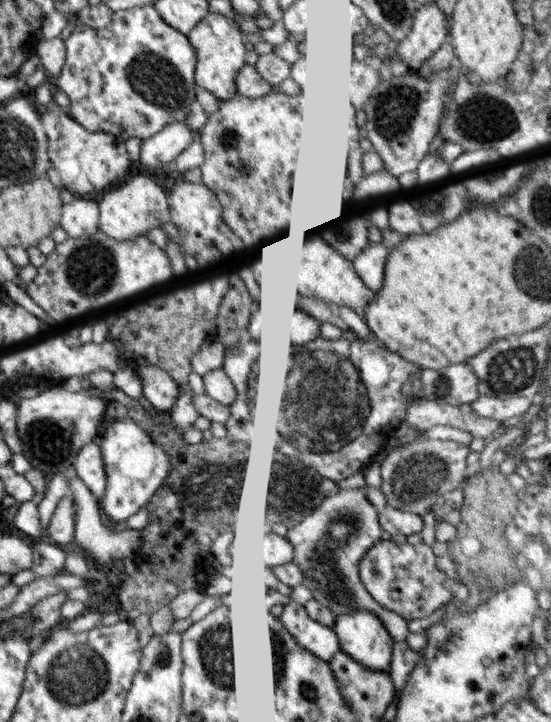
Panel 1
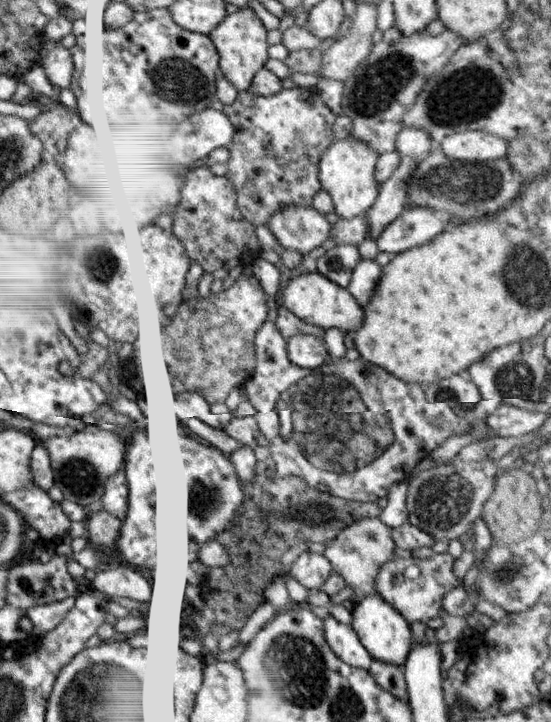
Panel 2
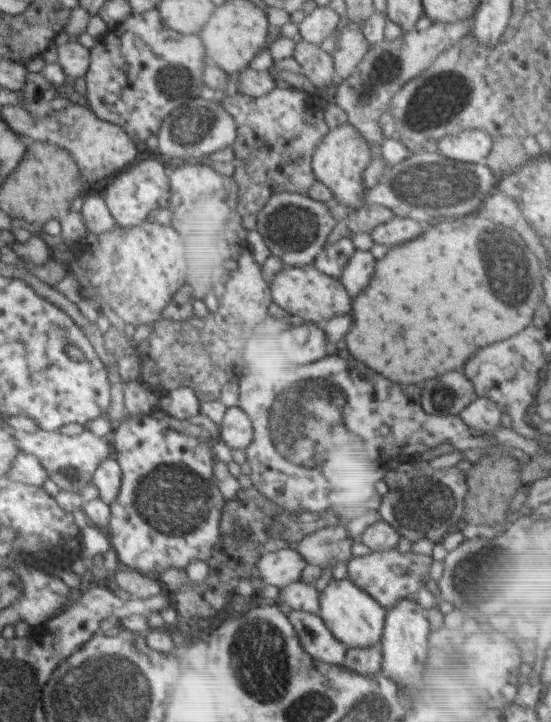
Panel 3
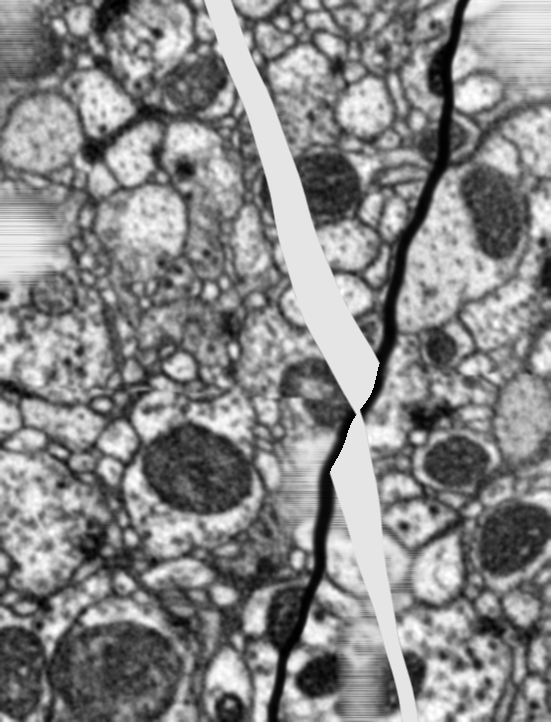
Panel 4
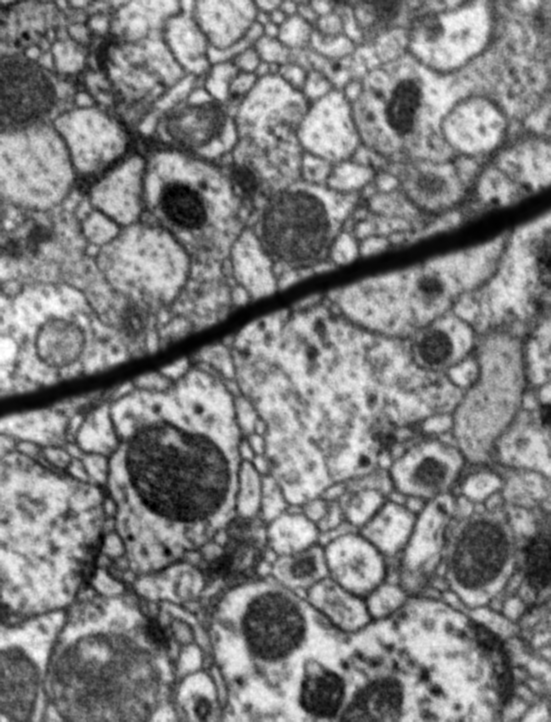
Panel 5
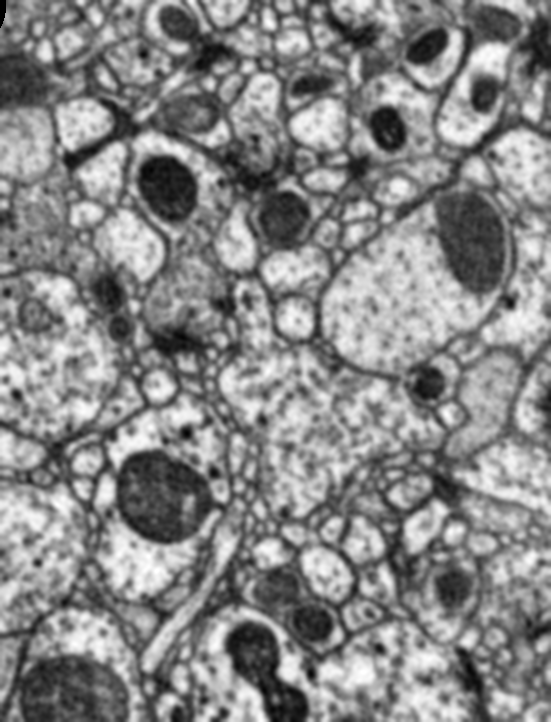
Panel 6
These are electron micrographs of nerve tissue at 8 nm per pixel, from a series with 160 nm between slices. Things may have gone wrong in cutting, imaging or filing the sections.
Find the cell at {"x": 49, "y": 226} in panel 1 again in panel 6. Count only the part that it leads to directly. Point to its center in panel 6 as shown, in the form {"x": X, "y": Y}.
{"x": 17, "y": 143}

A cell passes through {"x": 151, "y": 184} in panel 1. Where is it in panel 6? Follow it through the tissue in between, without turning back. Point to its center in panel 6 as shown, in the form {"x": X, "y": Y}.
{"x": 101, "y": 176}

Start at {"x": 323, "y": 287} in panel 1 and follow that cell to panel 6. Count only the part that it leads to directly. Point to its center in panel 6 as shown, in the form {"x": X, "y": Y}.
{"x": 305, "y": 271}

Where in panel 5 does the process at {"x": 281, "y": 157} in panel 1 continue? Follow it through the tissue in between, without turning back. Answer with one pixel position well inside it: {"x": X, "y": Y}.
{"x": 267, "y": 120}

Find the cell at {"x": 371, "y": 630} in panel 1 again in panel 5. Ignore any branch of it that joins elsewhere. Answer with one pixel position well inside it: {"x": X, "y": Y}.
{"x": 353, "y": 563}

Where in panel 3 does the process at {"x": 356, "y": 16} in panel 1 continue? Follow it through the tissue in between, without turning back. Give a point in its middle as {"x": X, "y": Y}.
{"x": 322, "y": 22}

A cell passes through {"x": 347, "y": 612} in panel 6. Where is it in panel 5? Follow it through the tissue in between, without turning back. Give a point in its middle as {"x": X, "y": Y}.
{"x": 389, "y": 597}

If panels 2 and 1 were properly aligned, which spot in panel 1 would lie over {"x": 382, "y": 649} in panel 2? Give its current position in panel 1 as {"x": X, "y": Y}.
{"x": 349, "y": 632}

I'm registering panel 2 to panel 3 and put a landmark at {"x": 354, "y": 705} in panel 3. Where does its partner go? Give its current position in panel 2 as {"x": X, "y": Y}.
{"x": 379, "y": 704}

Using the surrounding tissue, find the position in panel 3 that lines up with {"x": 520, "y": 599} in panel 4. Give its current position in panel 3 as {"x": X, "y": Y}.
{"x": 481, "y": 641}

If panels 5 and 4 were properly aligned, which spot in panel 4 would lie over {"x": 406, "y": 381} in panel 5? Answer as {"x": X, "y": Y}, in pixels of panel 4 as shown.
{"x": 408, "y": 370}

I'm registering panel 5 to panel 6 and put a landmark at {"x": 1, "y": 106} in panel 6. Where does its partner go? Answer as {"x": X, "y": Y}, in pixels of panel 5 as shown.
{"x": 3, "y": 116}

